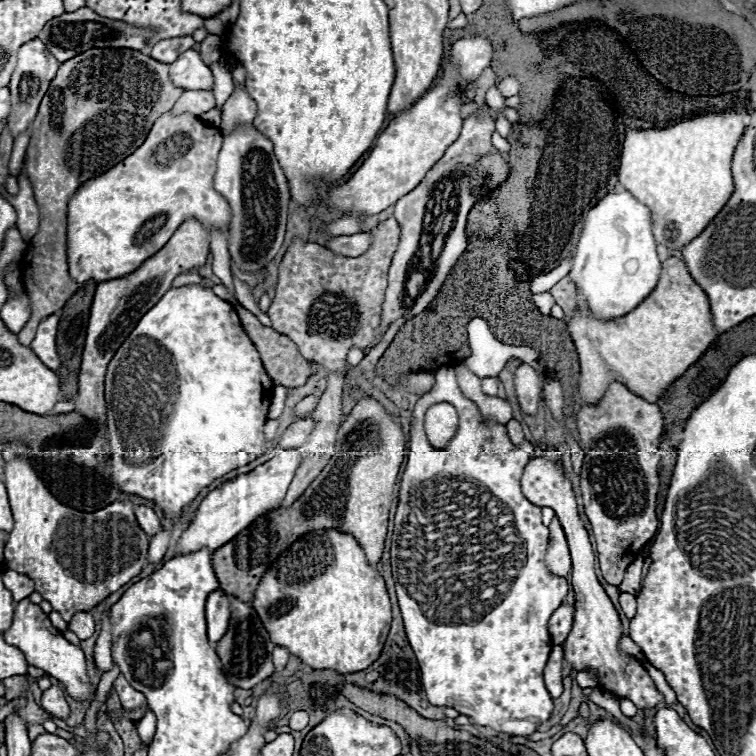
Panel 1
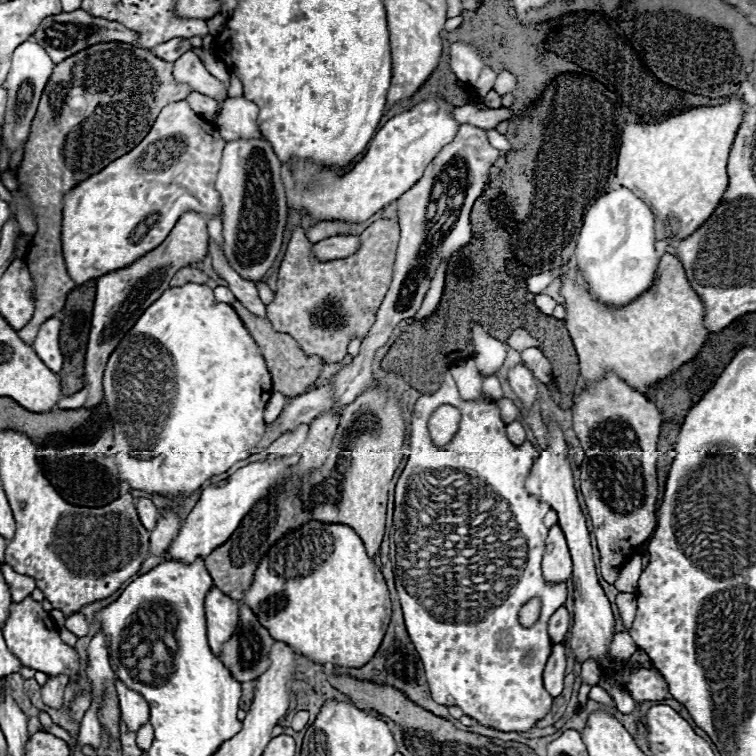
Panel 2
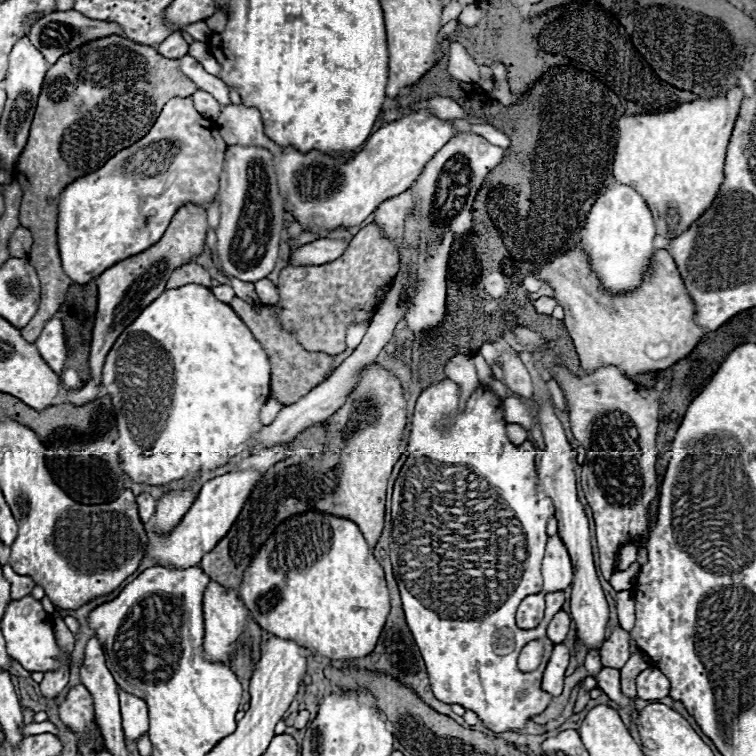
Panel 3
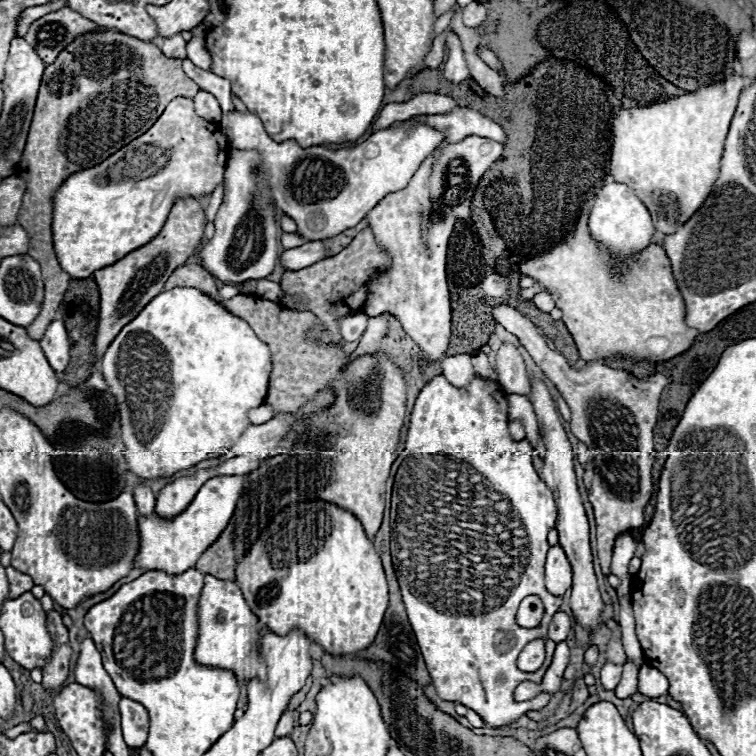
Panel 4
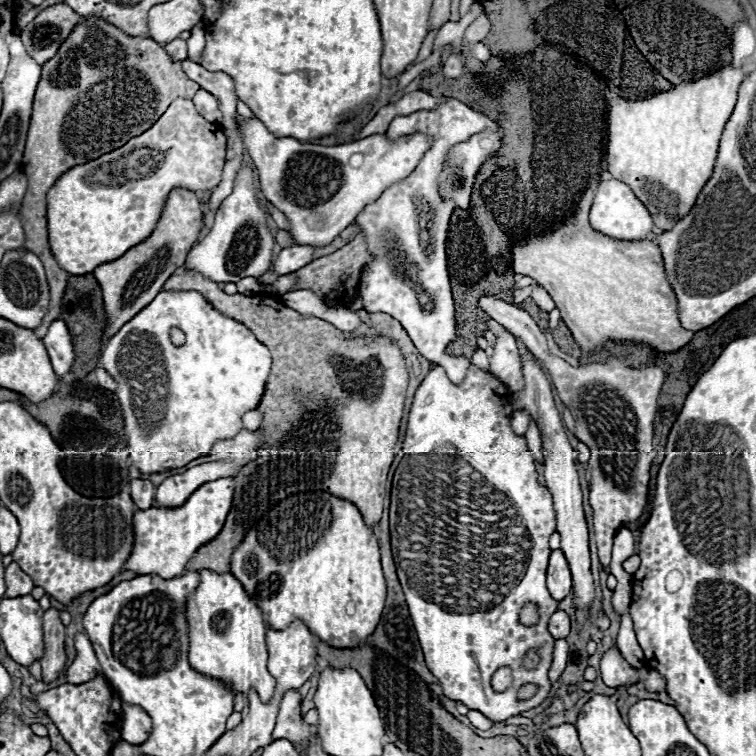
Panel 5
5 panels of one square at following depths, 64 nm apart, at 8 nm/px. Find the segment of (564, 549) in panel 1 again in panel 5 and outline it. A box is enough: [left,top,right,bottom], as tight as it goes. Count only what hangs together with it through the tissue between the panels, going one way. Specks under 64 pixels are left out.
[548,550,572,600]

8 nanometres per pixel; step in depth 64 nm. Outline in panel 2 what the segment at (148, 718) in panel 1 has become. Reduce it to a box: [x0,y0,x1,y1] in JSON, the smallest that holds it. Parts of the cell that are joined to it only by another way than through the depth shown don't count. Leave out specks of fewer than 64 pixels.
[138,722,152,752]

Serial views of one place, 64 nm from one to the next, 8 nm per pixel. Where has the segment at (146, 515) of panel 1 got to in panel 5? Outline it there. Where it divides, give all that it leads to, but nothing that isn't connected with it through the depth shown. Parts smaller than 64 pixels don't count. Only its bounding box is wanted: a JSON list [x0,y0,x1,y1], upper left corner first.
[130,478,154,510]

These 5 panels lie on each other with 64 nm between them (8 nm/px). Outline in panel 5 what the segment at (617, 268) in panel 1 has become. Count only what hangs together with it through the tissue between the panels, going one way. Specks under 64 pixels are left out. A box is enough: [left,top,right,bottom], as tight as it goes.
[590,178,652,240]

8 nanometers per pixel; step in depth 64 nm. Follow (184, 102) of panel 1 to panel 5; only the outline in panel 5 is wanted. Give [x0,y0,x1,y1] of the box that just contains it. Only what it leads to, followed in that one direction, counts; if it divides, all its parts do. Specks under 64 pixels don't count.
[194,92,222,122]

